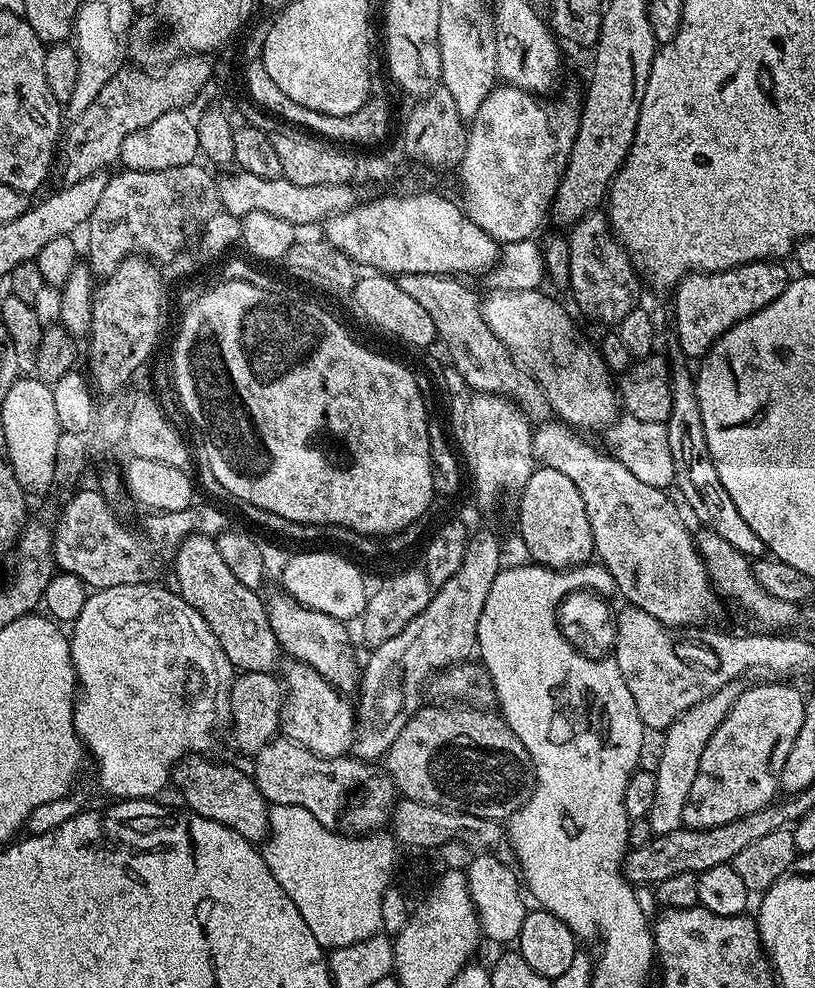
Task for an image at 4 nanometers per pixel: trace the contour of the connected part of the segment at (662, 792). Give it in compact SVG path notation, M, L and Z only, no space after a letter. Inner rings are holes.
M739 683L723 684L710 698L703 700L698 706L692 706L670 727L663 729L664 745L660 748L660 761L654 765L658 790L654 790L654 806L646 818L655 835L665 836L681 828L682 810L686 806L690 786L694 786L694 774L698 774L698 766L702 762L702 750L706 750L706 742L714 738L714 730L718 730L726 714L730 714L741 691Z

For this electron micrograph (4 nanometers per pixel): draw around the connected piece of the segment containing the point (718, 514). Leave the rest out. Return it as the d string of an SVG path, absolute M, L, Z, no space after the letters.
M683 355L671 357L670 371L670 418L667 422L670 438L670 454L674 457L674 488L680 491L679 499L688 503L694 519L700 523L701 529L718 534L725 542L730 542L734 550L746 557L760 558L765 555L764 543L750 530L750 526L738 514L738 506L730 502L730 494L722 486L718 478L718 470L714 470L714 462L710 458L710 450L706 446L706 430L702 426L702 410L698 410L696 397L696 377L693 369L688 369L689 361Z

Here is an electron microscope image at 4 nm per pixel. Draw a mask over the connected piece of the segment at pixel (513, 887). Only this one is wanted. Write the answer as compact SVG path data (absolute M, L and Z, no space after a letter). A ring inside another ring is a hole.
M496 854L473 855L470 866L466 870L468 893L472 905L476 908L476 919L480 921L481 933L485 937L489 936L496 944L504 944L500 946L508 946L511 945L508 944L511 940L512 943L519 941L522 922L527 918L530 908L529 905L524 905L525 893L522 891L521 881L513 865L503 864L498 857L492 855Z

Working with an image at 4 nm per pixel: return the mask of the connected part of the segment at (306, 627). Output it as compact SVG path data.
M279 594L267 605L268 621L274 630L281 649L288 652L305 668L312 668L341 694L355 693L362 677L361 661L356 661L356 648L352 645L349 625L330 614L304 608L287 594Z

